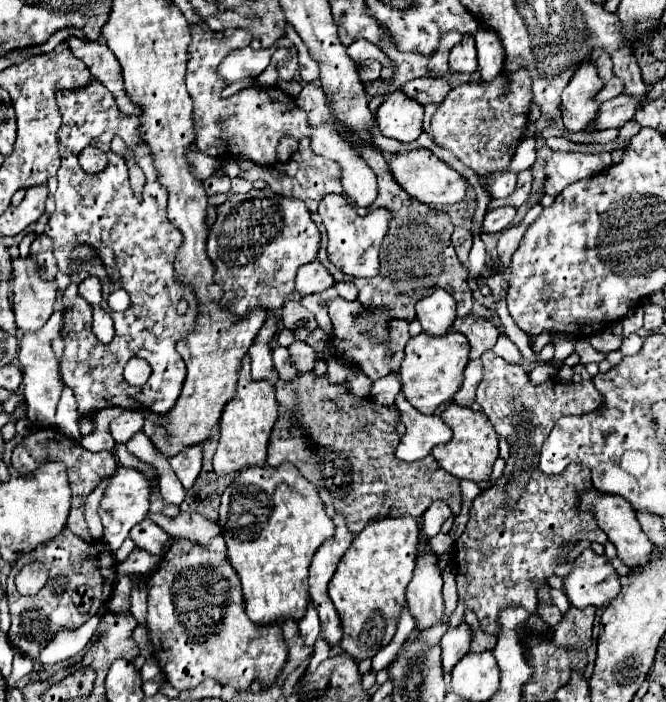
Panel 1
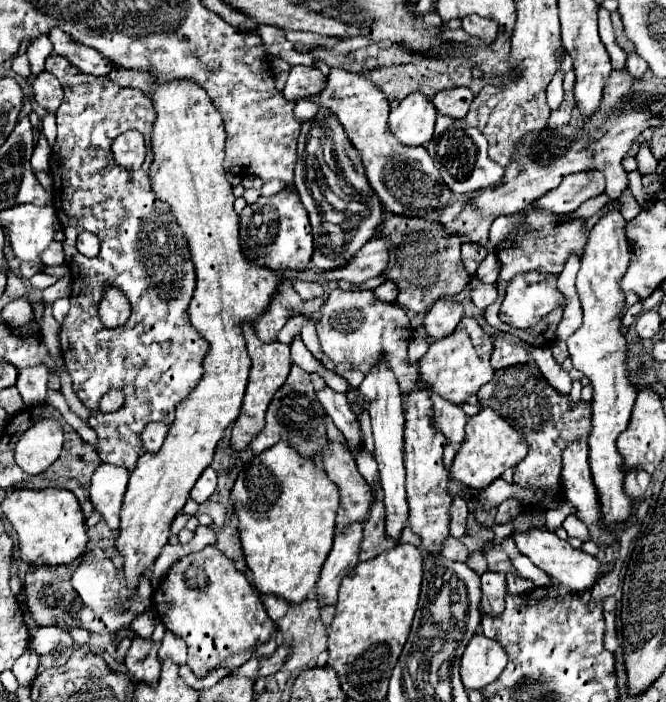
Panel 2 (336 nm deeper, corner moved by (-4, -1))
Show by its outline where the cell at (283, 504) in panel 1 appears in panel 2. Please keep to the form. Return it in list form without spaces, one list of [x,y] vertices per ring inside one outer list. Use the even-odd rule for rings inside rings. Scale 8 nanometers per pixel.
[[[276,443],[274,447],[270,447],[268,451],[262,451],[260,455],[256,455],[238,475],[234,487],[232,487],[232,493],[230,493],[230,499],[236,507],[236,513],[238,513],[238,531],[240,531],[240,541],[242,541],[242,549],[244,549],[244,559],[246,559],[246,565],[248,569],[252,571],[252,581],[256,585],[256,589],[260,593],[268,593],[268,595],[276,595],[276,597],[284,597],[288,603],[302,603],[304,599],[308,599],[312,593],[314,593],[314,585],[318,581],[318,575],[320,575],[320,569],[322,569],[322,563],[326,561],[326,555],[330,553],[330,547],[332,547],[332,541],[334,541],[334,519],[336,519],[336,509],[338,509],[338,489],[336,485],[330,481],[330,477],[326,475],[324,469],[316,467],[312,459],[304,459],[298,455],[298,451],[294,451],[288,443]]]

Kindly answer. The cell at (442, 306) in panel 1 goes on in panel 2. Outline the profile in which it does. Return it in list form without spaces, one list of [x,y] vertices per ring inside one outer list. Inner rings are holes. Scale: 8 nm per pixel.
[[[440,299],[428,309],[424,327],[432,339],[442,339],[442,337],[448,337],[456,329],[462,317],[464,317],[462,303],[454,299]]]

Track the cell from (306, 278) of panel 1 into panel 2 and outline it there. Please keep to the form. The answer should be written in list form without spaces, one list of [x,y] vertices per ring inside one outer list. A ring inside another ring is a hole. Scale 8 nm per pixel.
[[[294,281],[292,287],[298,291],[298,295],[302,299],[314,299],[314,297],[322,297],[324,295],[322,285],[312,283],[312,281]]]

